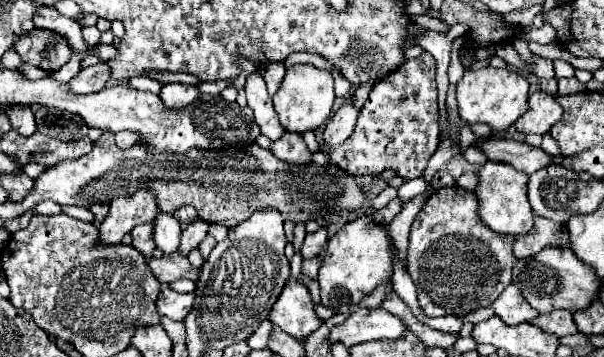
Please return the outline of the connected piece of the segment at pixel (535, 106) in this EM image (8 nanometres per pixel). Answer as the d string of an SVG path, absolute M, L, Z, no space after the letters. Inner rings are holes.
M537 91L529 97L529 111L515 123L515 129L523 135L545 135L561 119L563 109L555 97Z

